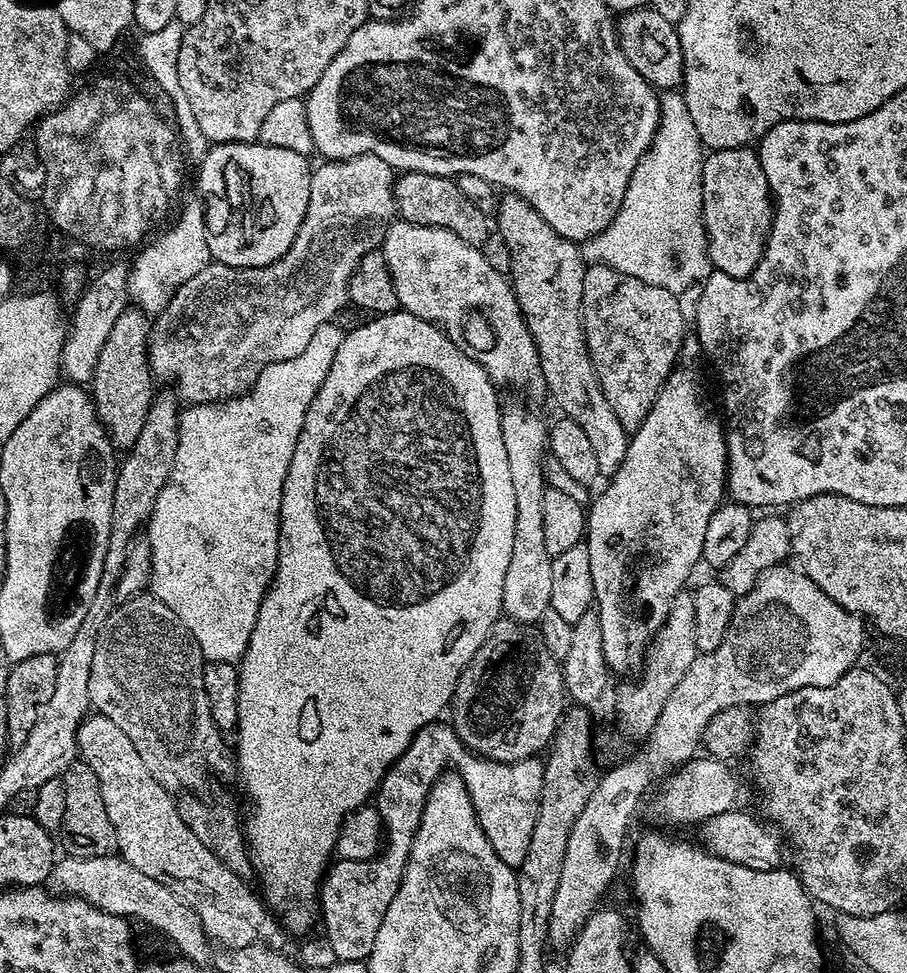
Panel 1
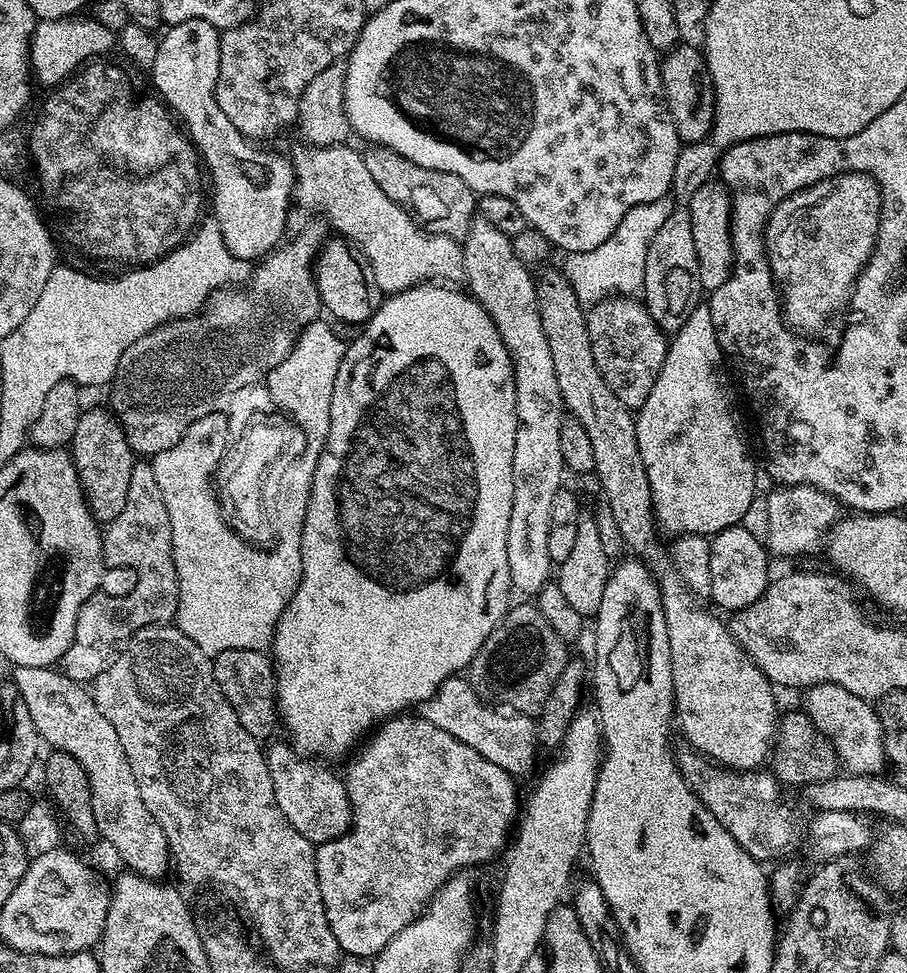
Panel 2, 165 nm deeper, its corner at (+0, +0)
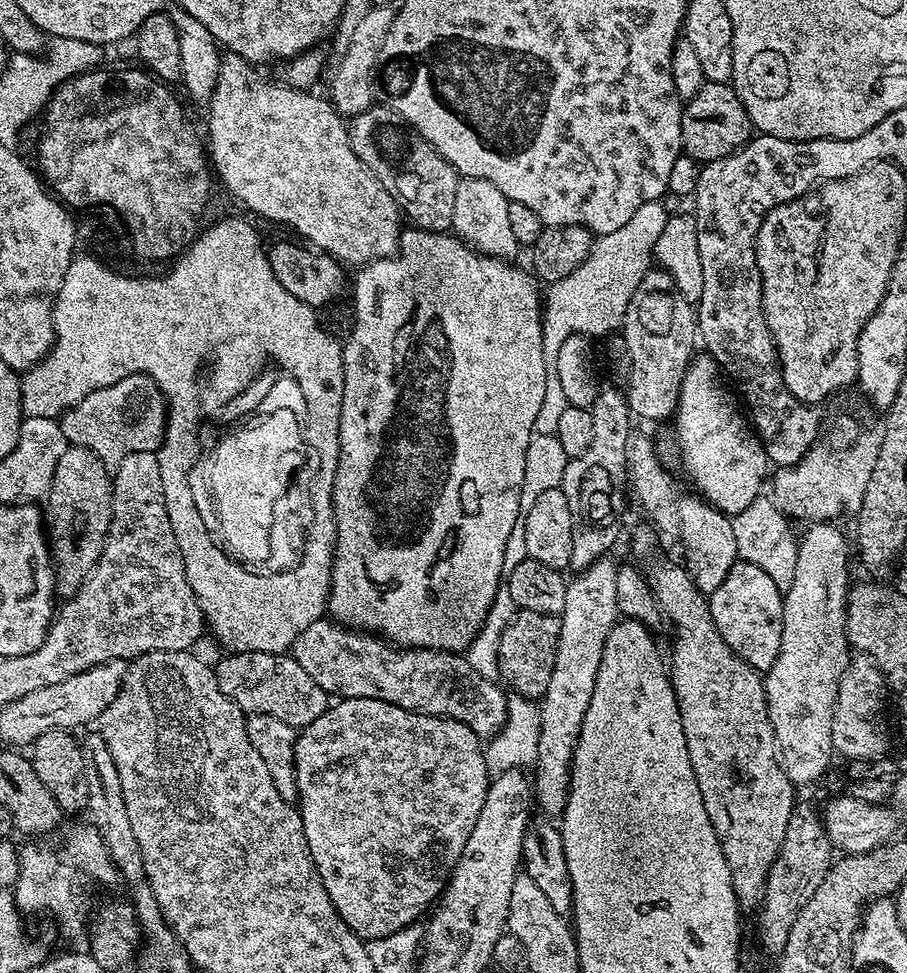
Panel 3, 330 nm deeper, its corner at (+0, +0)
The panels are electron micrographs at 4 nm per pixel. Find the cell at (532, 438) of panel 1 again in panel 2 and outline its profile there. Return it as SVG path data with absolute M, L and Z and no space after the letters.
M476 218L473 219L472 225L468 227L468 235L463 237L462 247L464 249L463 283L466 285L467 291L471 296L484 307L486 314L490 314L490 318L494 322L494 326L498 330L498 334L502 338L502 342L506 346L506 350L512 359L514 386L516 387L516 437L514 438L514 502L510 510L510 530L506 530L506 562L510 562L512 588L515 589L515 591L518 590L520 592L535 594L541 592L545 584L549 583L550 577L554 572L554 565L550 558L550 550L547 549L547 546L550 535L550 506L554 503L554 494L558 494L558 490L565 483L564 476L566 477L566 469L564 467L561 449L562 422L566 419L566 409L560 397L560 391L558 390L558 377L554 375L554 358L550 354L550 345L546 343L546 330L542 330L542 318L540 317L538 302L536 301L536 280L534 279L533 273L526 266L522 266L522 262L518 262L518 257L514 255L512 237L502 234L502 230L497 230L494 226L490 226L490 222Z

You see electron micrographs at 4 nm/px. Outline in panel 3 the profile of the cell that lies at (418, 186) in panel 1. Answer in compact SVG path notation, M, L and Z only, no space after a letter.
M387 106L367 108L362 114L351 117L347 121L347 126L350 146L354 154L360 159L362 166L370 170L370 174L374 174L374 178L378 178L382 187L396 199L401 213L407 219L409 216L412 219L409 221L417 228L424 228L427 232L448 232L454 218L454 194L458 190L458 182L461 179L455 166L446 162L442 154L435 152L417 132L413 132L411 127L400 119L397 112L393 112Z

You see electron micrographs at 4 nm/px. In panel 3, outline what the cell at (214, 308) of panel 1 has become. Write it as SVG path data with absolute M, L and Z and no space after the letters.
M136 373L133 376L123 376L118 382L114 382L105 388L93 388L70 409L67 409L59 417L60 429L68 440L69 445L77 448L85 448L94 453L98 459L109 470L115 470L126 458L126 454L131 452L156 452L164 442L164 430L169 422L169 405L166 397L157 387L156 382L151 377Z

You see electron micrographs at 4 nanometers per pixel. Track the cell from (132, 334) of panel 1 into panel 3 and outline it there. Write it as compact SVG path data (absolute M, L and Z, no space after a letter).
M70 446L54 466L54 482L46 497L46 535L56 569L56 590L61 597L74 595L94 570L104 549L112 517L110 470L90 450Z

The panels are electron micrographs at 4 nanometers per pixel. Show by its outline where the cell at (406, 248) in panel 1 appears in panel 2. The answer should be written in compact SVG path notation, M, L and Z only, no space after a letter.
M303 146L291 153L296 172L294 200L308 208L324 208L327 223L343 239L353 243L374 270L381 293L391 294L429 282L460 282L464 279L464 249L459 239L421 230L408 211L398 206L370 178L363 155L352 146L325 148Z

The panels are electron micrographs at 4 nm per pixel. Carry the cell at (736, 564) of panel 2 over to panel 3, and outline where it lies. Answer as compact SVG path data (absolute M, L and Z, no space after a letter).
M737 559L722 584L708 596L708 605L714 626L718 626L718 634L722 634L726 646L730 646L730 650L734 650L734 654L738 654L738 658L742 658L742 662L749 664L755 672L769 672L782 646L784 613L782 592L770 575L748 561Z

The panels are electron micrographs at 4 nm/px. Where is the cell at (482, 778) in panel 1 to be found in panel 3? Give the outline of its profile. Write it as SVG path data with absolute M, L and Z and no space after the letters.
M340 698L321 716L314 718L314 722L299 729L294 746L294 763L298 807L304 823L306 846L310 846L310 858L314 858L314 866L326 886L326 894L330 894L330 902L334 902L334 910L338 910L342 922L346 922L352 933L365 942L381 940L398 930L413 927L417 923L416 919L439 901L463 847L466 846L466 840L474 830L482 804L486 802L490 773L481 737L476 736L470 726L454 722L454 718L402 710L402 706L394 706L378 698Z

